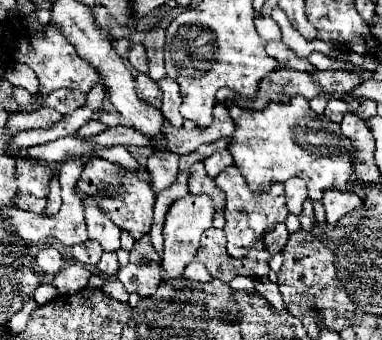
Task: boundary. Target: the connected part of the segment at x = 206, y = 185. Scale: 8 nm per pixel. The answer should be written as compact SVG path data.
M195 162L191 166L191 172L189 172L189 192L191 194L209 194L215 208L223 208L225 206L225 194L223 190L215 184L215 180L211 180L203 168L203 162Z

